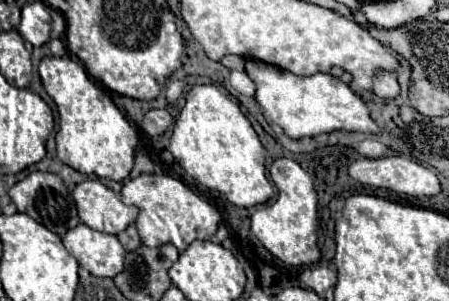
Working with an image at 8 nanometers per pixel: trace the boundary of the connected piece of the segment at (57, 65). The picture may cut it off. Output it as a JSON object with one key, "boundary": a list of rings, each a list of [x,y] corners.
{"boundary":[[[44,57],[38,71],[44,89],[56,103],[60,115],[60,129],[56,133],[58,159],[84,175],[96,175],[110,181],[128,179],[134,165],[138,130],[120,113],[108,93],[70,57]]]}

